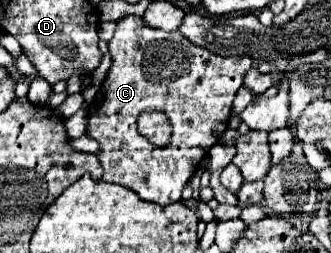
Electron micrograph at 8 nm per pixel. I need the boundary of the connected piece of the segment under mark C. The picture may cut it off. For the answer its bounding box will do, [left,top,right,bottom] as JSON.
[87,16,253,206]

